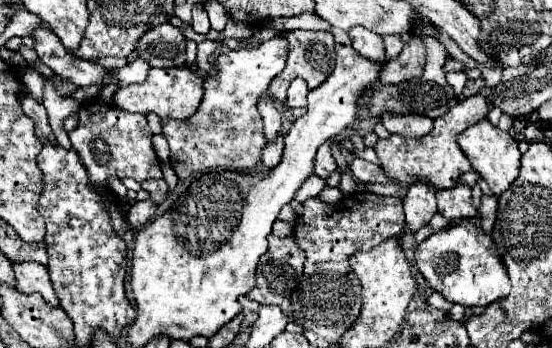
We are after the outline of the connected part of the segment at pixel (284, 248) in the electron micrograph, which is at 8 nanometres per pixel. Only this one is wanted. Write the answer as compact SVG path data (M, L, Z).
M269 234L269 250L259 258L259 266L257 266L257 284L251 292L247 292L247 298L259 302L259 304L275 304L279 306L285 316L293 316L291 310L291 296L301 280L303 274L303 262L305 262L305 252L297 246L297 242L287 236L287 238L277 238L273 234Z

